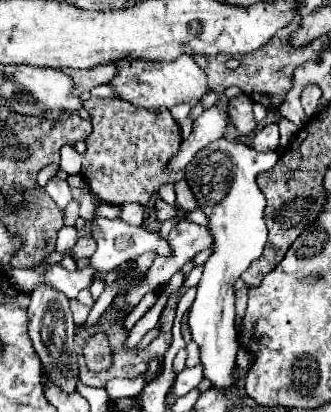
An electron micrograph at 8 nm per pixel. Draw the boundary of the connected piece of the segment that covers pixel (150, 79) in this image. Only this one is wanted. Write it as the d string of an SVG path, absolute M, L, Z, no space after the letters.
M180 56L172 62L150 62L150 60L116 60L118 72L114 80L110 80L110 88L114 94L138 108L172 108L176 104L190 104L202 100L202 96L210 90L206 72L196 66L192 56Z

